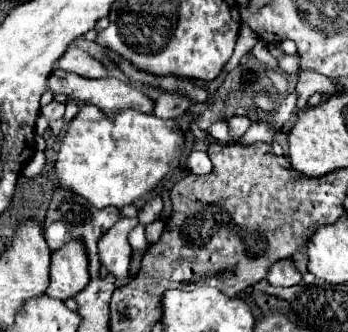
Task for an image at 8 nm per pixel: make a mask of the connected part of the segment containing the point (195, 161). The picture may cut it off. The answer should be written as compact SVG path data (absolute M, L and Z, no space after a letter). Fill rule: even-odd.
M191 152L187 162L185 162L185 170L189 174L195 174L195 176L205 176L211 172L211 160L207 156L207 152Z

